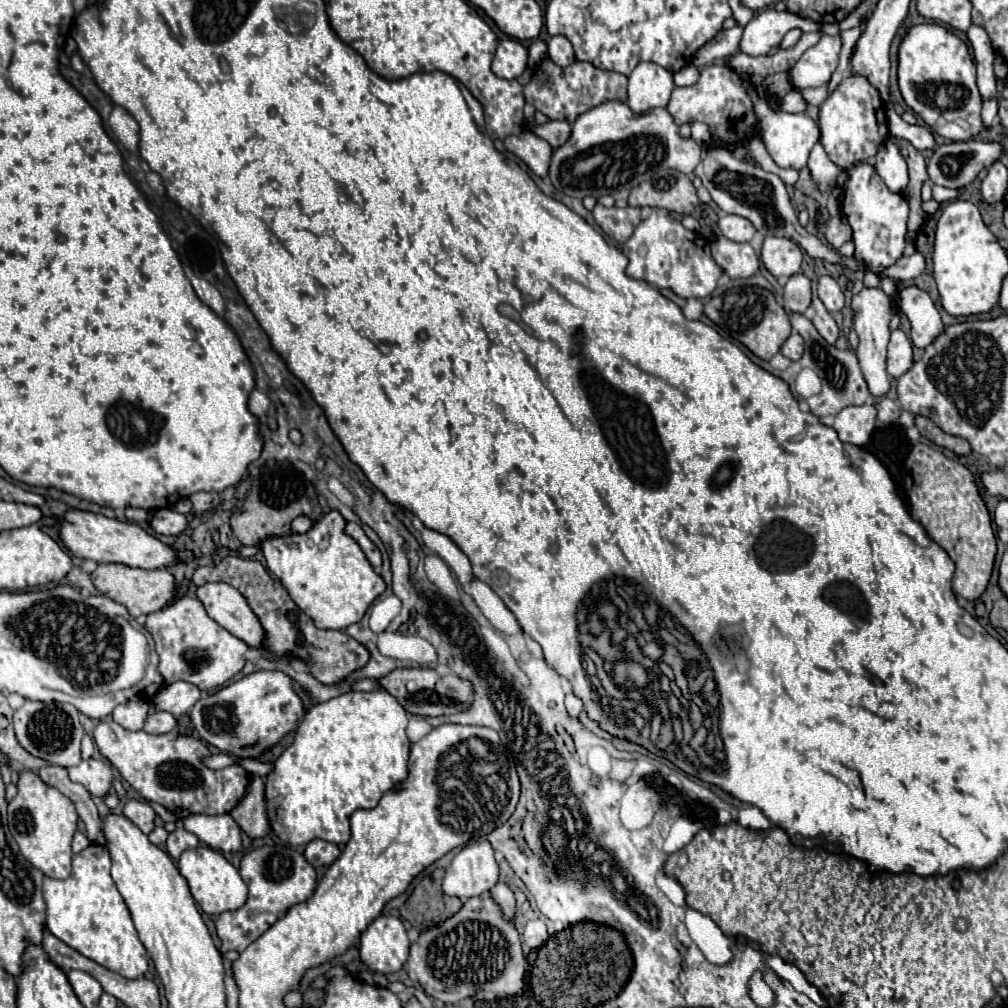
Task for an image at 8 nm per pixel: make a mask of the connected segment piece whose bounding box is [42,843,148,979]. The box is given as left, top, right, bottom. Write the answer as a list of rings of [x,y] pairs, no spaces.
[[[90,845],[72,859],[72,875],[66,881],[44,877],[46,927],[60,941],[96,961],[98,965],[126,977],[138,979],[148,971],[146,949],[138,939],[130,911],[110,877],[110,855],[104,845]]]

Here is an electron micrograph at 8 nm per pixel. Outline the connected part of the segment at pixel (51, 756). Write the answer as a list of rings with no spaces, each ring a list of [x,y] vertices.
[[[26,701],[14,715],[14,729],[20,745],[28,753],[66,769],[80,763],[80,739],[84,735],[84,729],[78,721],[78,711],[74,705]]]

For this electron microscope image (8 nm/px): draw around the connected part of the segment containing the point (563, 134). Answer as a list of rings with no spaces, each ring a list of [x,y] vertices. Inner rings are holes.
[[[548,121],[544,125],[536,125],[534,127],[534,133],[538,137],[542,137],[544,141],[548,141],[554,149],[560,147],[560,143],[568,141],[570,131],[572,131],[572,127],[570,127],[568,121]]]

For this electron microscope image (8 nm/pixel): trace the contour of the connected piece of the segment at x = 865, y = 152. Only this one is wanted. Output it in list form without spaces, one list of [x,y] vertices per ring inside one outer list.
[[[860,75],[842,79],[838,89],[820,105],[820,141],[832,163],[846,169],[876,155],[880,143],[888,139],[888,119],[880,93]]]

